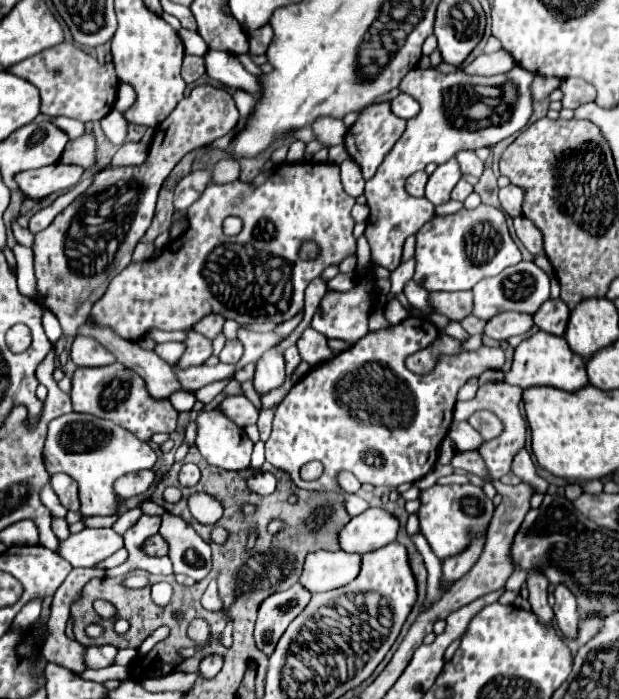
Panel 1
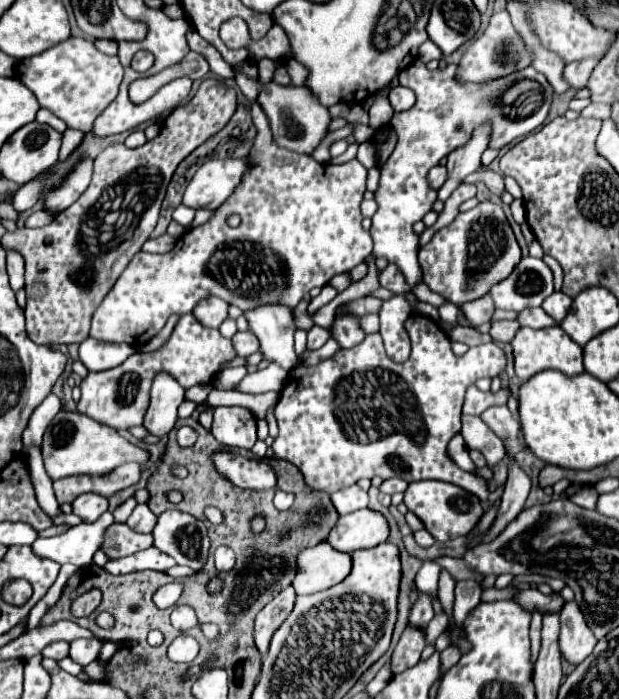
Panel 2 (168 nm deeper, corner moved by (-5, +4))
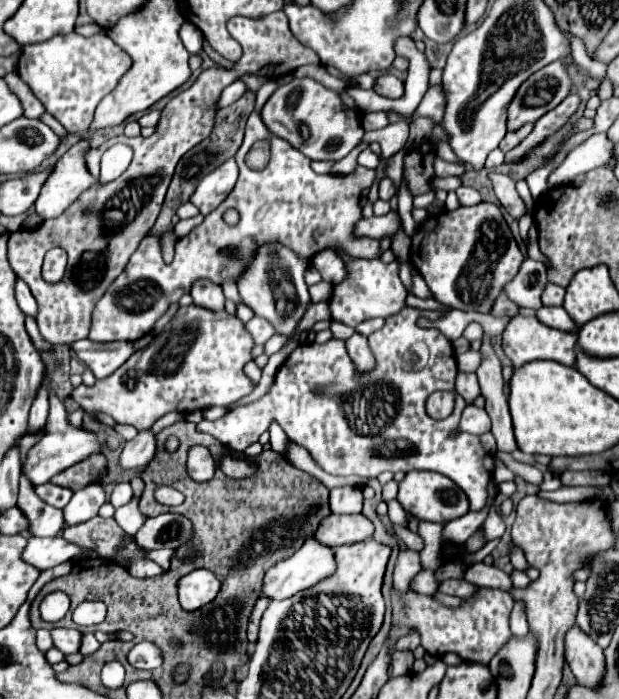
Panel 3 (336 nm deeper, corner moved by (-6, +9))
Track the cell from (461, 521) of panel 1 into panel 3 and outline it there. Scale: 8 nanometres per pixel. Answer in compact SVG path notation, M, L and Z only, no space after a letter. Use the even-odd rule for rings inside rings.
M410 471L410 473L406 473L404 481L400 483L398 501L414 517L424 519L424 521L432 521L432 523L440 523L440 525L444 525L452 519L458 519L470 511L470 503L468 503L466 493L458 485L454 485L454 481L450 481L448 477L434 473L434 471Z

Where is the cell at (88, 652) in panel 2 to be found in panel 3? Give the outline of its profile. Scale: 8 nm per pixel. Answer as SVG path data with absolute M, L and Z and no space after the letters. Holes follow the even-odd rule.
M54 629L52 637L54 637L56 649L60 649L64 655L80 651L80 643L82 643L80 631L76 631L76 629Z

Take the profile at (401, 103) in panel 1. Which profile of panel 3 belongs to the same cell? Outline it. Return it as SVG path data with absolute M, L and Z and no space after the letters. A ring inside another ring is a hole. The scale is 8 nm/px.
M386 73L376 79L374 91L378 91L384 97L390 97L390 99L400 99L404 95L404 83L398 77Z

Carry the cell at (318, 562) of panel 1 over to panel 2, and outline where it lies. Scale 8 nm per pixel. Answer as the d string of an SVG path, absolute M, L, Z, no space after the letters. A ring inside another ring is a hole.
M327 542L301 550L297 556L297 574L293 588L297 596L315 594L339 584L351 572L351 556L337 552Z

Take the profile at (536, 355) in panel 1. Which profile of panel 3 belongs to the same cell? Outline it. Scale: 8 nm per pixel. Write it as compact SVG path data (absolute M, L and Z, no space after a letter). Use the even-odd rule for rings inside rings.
M516 315L512 317L512 321L508 323L504 335L502 335L502 347L506 357L512 361L512 365L518 369L530 361L538 361L538 359L550 359L550 361L558 361L562 365L574 365L576 363L576 333L574 331L560 331L560 329L552 329L548 325L542 325L536 317L522 317Z

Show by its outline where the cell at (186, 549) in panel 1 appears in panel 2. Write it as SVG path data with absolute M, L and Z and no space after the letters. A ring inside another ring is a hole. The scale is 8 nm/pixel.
M167 510L153 528L153 546L177 560L177 564L201 570L209 554L205 522L181 510Z

